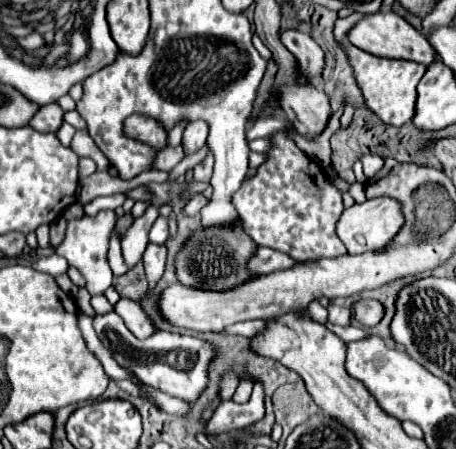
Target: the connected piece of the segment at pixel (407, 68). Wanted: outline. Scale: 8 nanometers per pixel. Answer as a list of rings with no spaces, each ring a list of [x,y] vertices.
[[[347,45],[345,47],[347,57],[351,61],[351,67],[355,71],[357,85],[363,93],[365,105],[383,121],[395,127],[401,127],[405,123],[411,123],[415,115],[415,99],[417,99],[417,83],[421,81],[423,73],[427,71],[425,65],[415,61],[399,61],[399,59],[381,59],[367,51],[361,51],[359,47]]]

